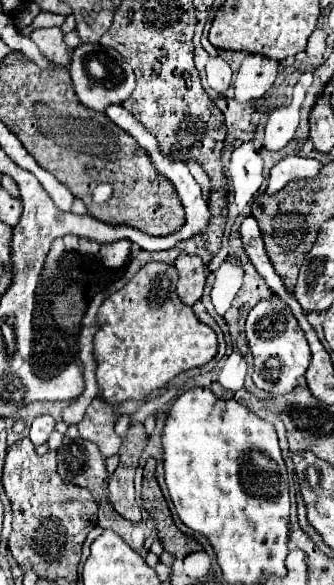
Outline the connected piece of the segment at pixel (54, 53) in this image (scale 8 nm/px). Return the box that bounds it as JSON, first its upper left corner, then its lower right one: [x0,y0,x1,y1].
[31,28,69,66]

